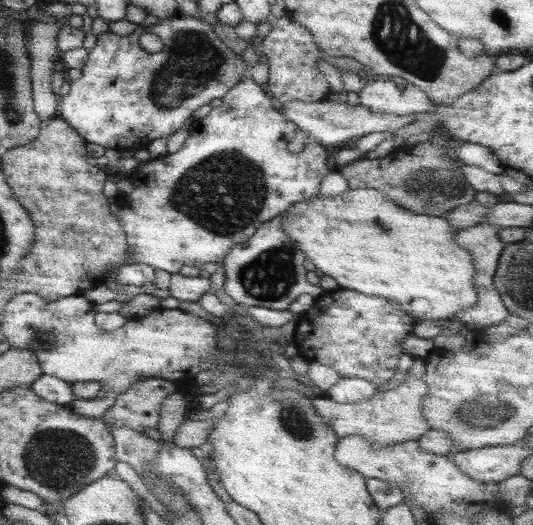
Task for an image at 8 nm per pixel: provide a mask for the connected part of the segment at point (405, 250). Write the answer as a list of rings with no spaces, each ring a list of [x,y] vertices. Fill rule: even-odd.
[[[350,189],[333,198],[314,198],[296,203],[282,214],[283,231],[297,250],[311,260],[317,270],[331,276],[339,289],[388,299],[406,314],[421,321],[452,320],[461,311],[471,309],[478,300],[474,285],[476,268],[471,254],[455,242],[457,230],[445,217],[415,214],[397,206],[385,194],[374,189]]]

